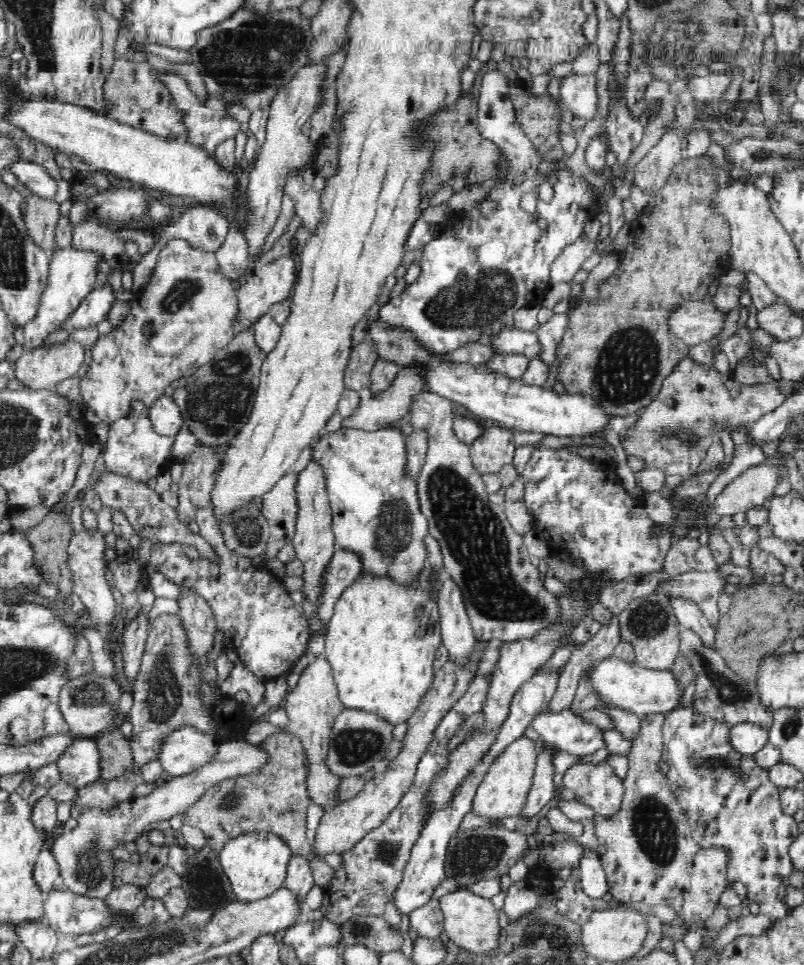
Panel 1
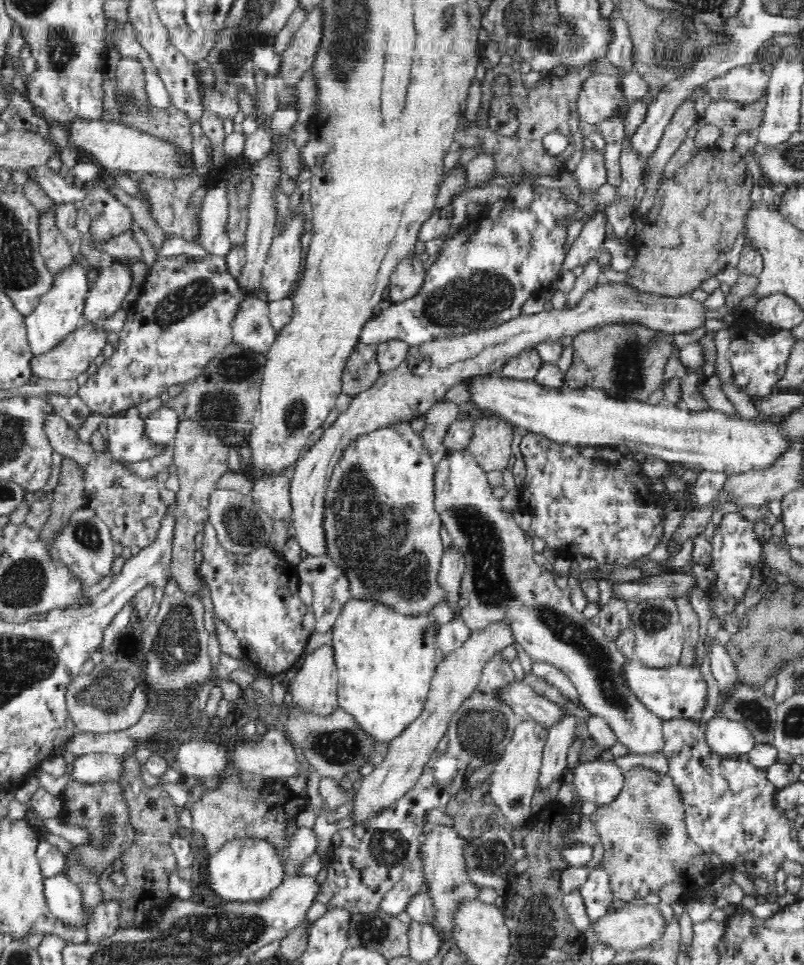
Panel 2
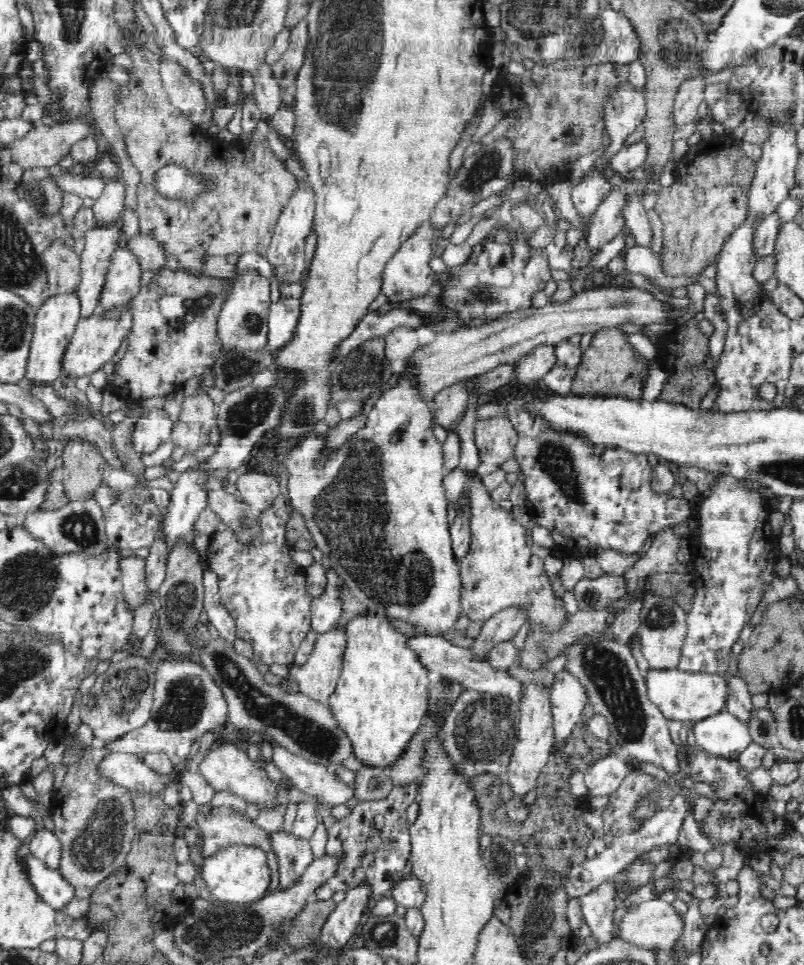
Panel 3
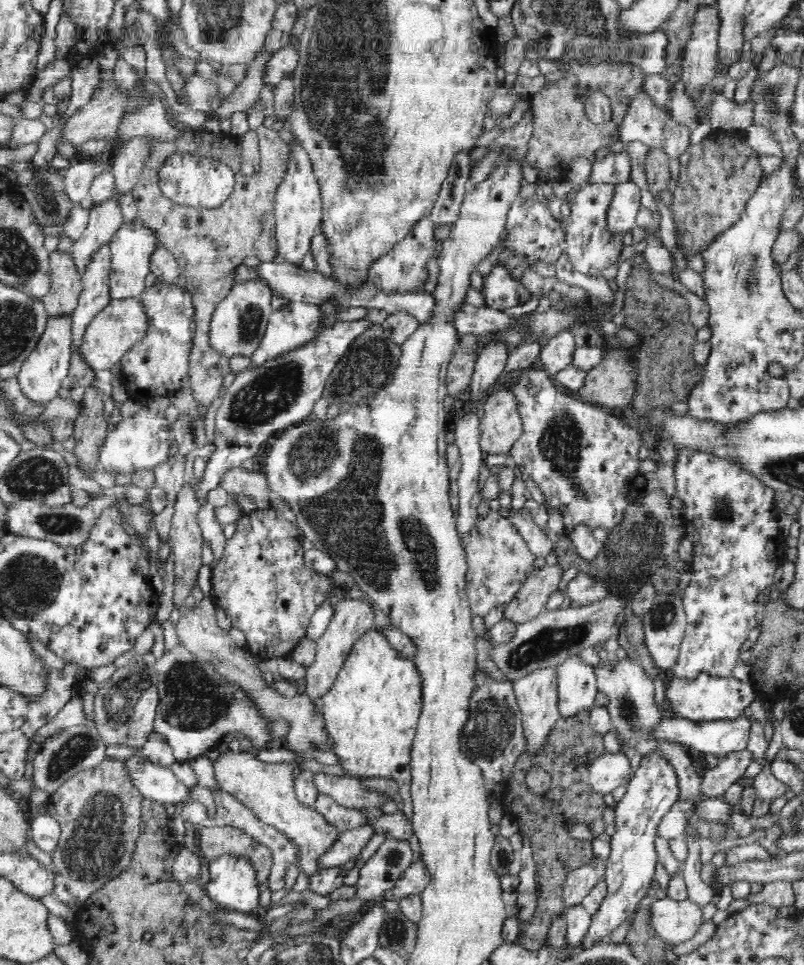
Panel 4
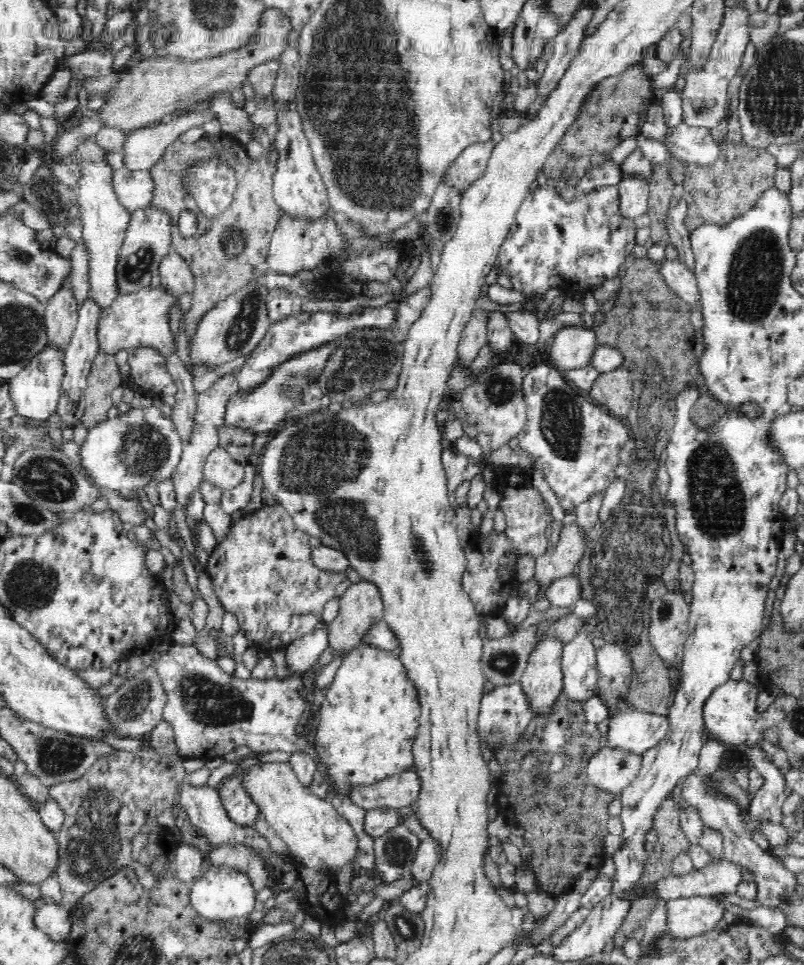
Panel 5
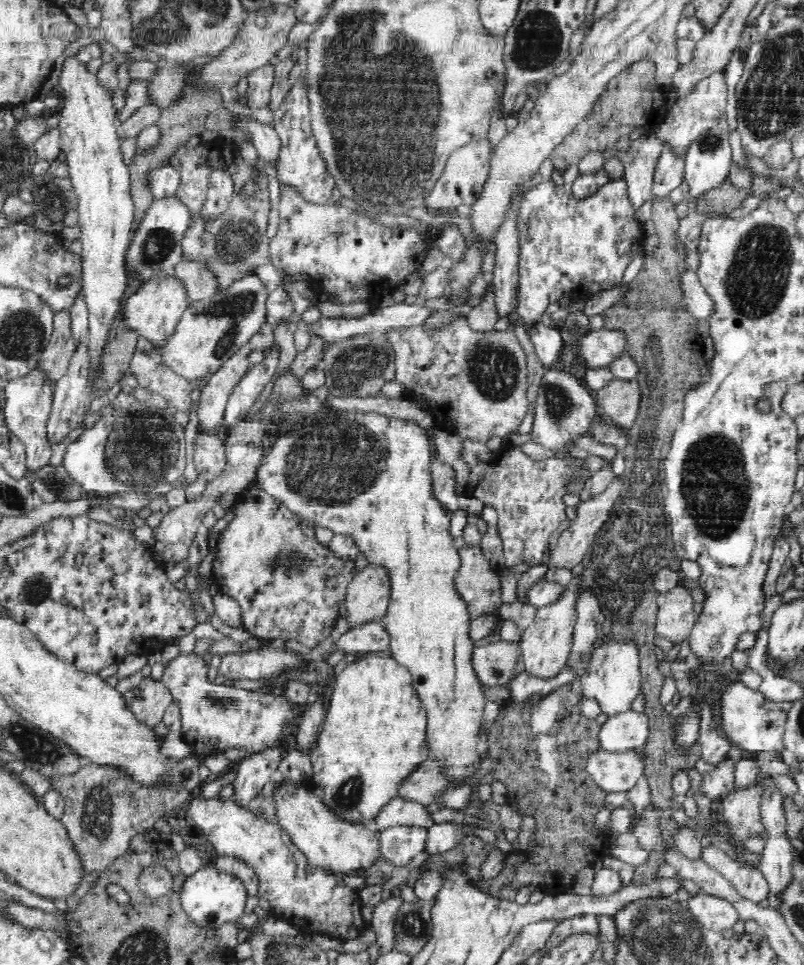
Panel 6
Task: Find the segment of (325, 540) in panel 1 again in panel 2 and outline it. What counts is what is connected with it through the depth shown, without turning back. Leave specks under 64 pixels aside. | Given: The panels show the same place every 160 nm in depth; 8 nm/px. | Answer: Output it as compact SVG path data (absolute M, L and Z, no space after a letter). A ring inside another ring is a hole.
M603 282L598 284L590 292L586 294L573 306L561 309L543 310L537 314L516 315L514 318L508 319L506 322L500 323L498 326L486 327L485 329L473 330L464 334L452 335L440 338L433 338L430 342L411 346L408 357L400 366L383 374L378 378L377 382L365 392L356 394L351 400L350 407L340 413L338 419L328 430L324 431L322 437L312 446L298 457L294 475L289 489L292 512L293 536L300 543L301 549L312 555L323 555L326 550L325 536L323 536L323 512L324 496L331 480L333 468L340 460L344 449L353 440L356 440L362 434L369 434L378 430L378 428L390 426L393 422L401 420L413 420L415 418L424 417L432 408L435 401L440 401L454 387L465 382L469 382L472 378L484 377L486 375L496 374L504 369L504 366L527 349L536 349L544 342L559 339L570 338L570 336L578 336L582 332L588 332L598 326L606 326L606 324L639 324L645 326L655 332L665 333L671 337L674 334L692 332L700 326L704 326L705 316L703 316L703 308L701 300L695 300L691 296L669 297L656 295L642 291L634 285L628 283L611 283Z

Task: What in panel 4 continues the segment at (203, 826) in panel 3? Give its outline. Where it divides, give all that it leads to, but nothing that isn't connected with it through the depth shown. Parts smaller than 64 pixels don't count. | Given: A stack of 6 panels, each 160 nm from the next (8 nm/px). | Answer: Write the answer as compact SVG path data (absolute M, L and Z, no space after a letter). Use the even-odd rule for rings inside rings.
M230 827L200 828L199 850L209 863L225 855L248 861L259 884L268 881L274 864L274 855L266 844Z

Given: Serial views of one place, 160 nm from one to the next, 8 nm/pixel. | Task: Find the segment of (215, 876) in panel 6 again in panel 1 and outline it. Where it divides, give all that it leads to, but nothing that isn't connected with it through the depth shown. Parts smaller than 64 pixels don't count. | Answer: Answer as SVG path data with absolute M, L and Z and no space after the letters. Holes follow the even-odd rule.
M263 831L230 839L218 853L218 861L237 901L252 903L270 897L285 885L286 868L292 851L278 836Z

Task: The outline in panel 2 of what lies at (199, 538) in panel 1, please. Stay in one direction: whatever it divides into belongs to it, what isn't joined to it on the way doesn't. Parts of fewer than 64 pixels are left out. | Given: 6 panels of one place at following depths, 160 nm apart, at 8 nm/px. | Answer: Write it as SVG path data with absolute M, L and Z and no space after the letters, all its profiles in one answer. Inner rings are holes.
M50 412L44 416L44 433L55 452L72 457L84 469L88 508L94 509L109 526L111 539L118 546L143 549L156 538L160 521L168 506L162 503L155 477L143 479L116 462L110 454L100 454L80 441L77 432L71 430L64 418Z

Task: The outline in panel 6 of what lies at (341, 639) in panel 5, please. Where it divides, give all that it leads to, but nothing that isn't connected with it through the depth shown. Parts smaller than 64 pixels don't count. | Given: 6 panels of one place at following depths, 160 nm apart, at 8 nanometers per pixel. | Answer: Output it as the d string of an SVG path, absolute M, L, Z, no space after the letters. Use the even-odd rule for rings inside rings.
M369 562L357 571L345 596L348 628L353 629L360 623L384 617L390 602L390 592L392 581L386 565Z

